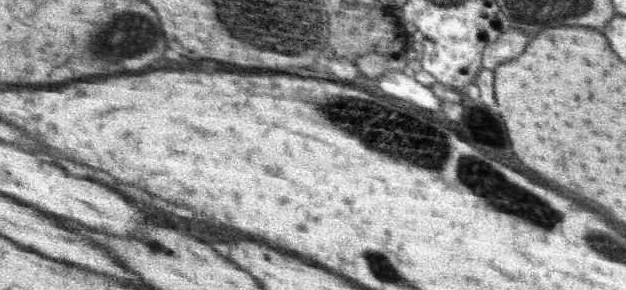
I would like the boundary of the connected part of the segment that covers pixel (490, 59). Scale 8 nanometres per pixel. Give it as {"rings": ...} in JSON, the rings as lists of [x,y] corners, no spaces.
{"rings":[[[510,29],[504,32],[483,51],[483,68],[493,70],[496,66],[517,58],[527,48],[529,40],[531,38],[521,30]]]}

